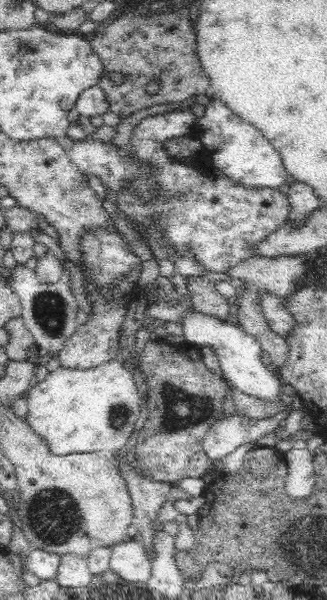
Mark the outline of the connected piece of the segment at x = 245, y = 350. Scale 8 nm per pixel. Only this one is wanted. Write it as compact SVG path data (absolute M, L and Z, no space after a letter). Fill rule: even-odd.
M200 312L184 313L183 336L185 342L197 346L212 347L214 349L223 375L242 393L256 397L262 402L282 402L281 382L277 371L261 359L261 347L252 336L240 326L234 326L214 317L200 314Z

